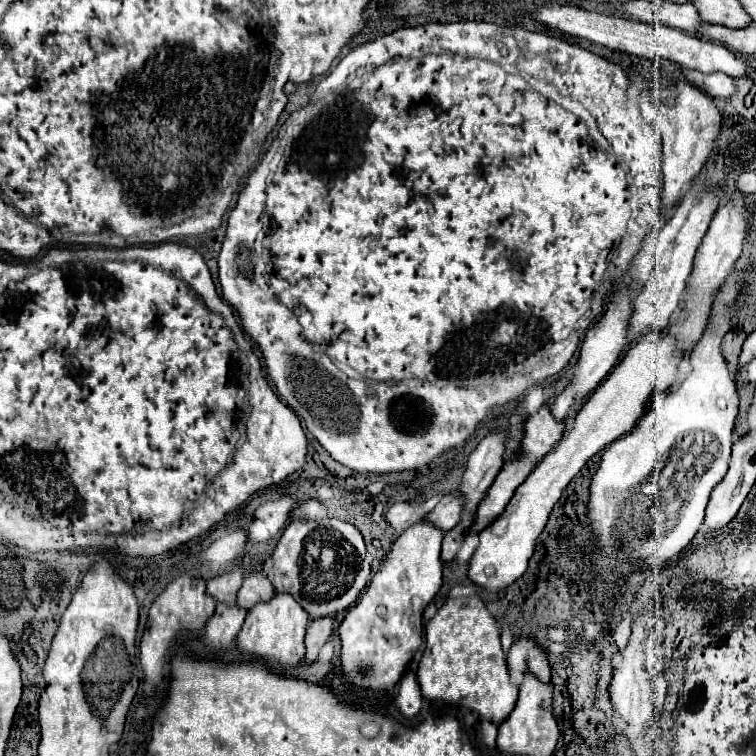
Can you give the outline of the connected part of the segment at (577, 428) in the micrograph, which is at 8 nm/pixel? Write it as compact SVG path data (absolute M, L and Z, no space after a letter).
M648 332L640 336L640 340L620 360L620 364L608 374L604 382L598 384L592 396L586 400L582 410L576 414L572 428L568 430L568 434L562 436L554 452L548 452L546 458L540 460L540 464L528 474L528 478L516 488L506 510L478 534L480 544L470 560L468 570L468 578L474 584L496 592L510 586L526 572L536 538L546 526L548 516L562 496L566 484L596 452L612 444L616 438L624 436L640 420L646 400L652 392L656 392L656 388L658 392L664 392L672 386L678 374L678 366L684 358L686 354L678 348L674 334Z

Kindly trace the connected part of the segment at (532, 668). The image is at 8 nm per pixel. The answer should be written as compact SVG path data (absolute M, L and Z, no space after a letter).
M522 634L514 640L514 644L508 650L506 660L508 660L508 670L512 674L532 672L542 682L550 680L550 662L548 662L546 650L526 634Z

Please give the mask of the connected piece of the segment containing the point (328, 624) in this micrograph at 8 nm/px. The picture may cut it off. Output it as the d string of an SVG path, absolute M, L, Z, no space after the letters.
M334 614L310 622L306 630L306 660L308 662L314 662L318 658L320 648L332 636L332 624L334 624Z

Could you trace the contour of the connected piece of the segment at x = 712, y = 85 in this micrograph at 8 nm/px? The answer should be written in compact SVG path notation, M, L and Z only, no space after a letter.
M684 70L684 76L714 98L732 98L736 94L734 80L726 78L724 74L700 74L696 70Z

